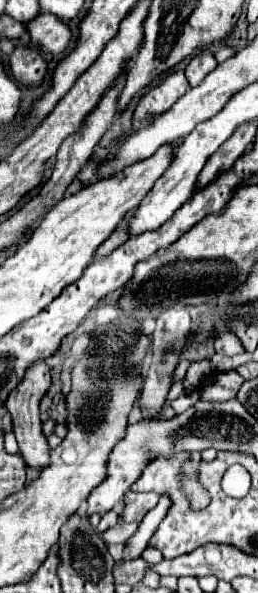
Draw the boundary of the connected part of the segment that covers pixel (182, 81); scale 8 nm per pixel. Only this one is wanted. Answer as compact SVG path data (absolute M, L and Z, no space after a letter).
M170 72L160 86L152 88L138 104L138 108L134 110L134 120L142 122L146 118L156 118L160 114L164 114L166 110L170 110L188 90L188 80L184 76L184 72Z

